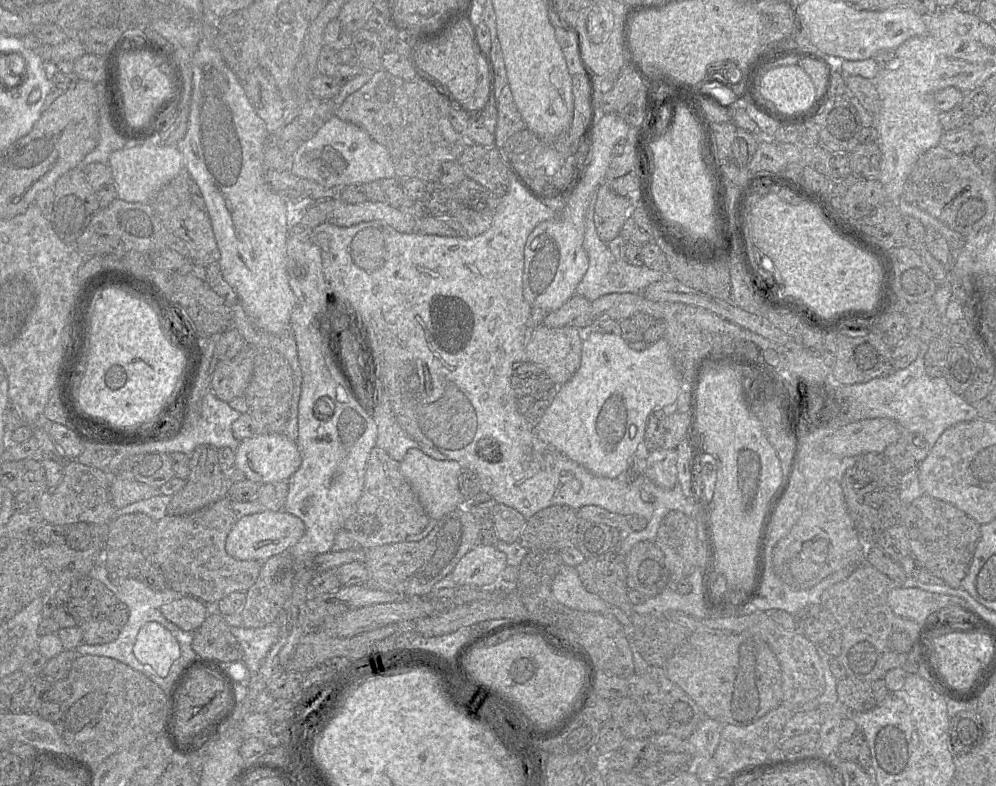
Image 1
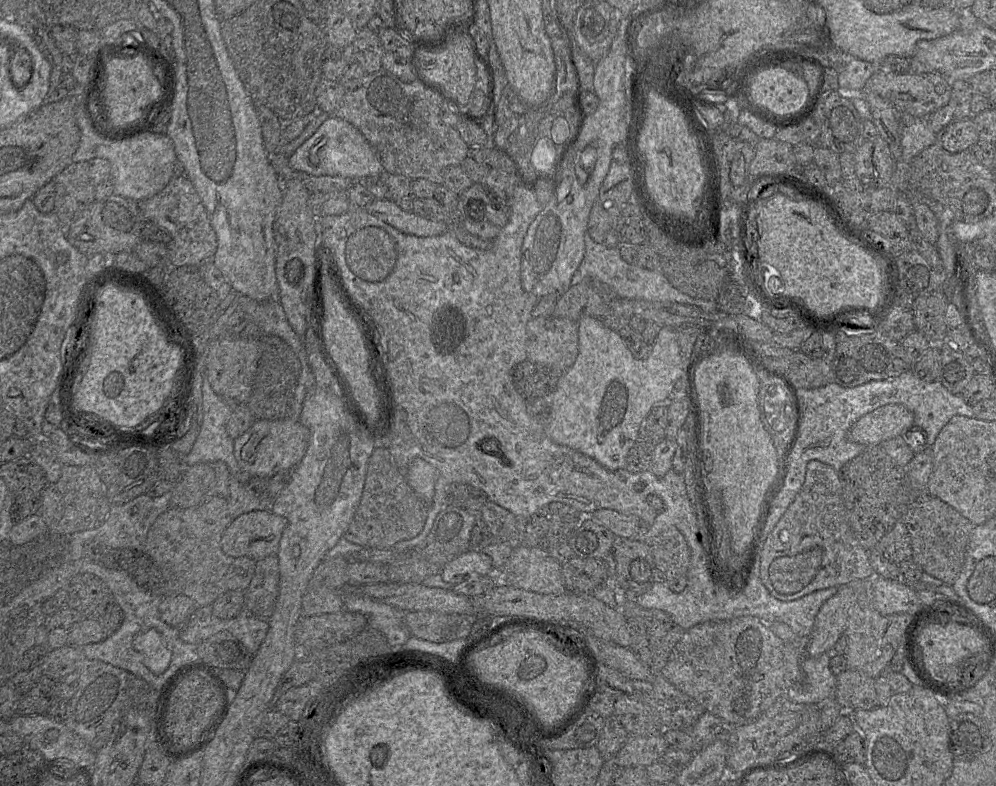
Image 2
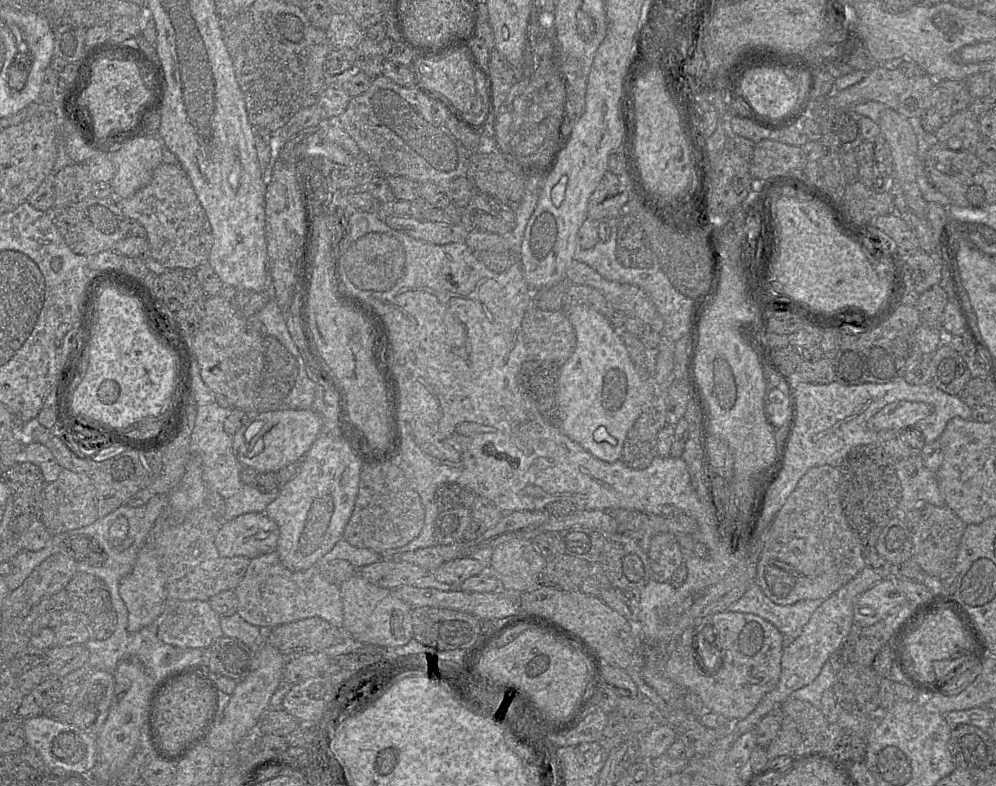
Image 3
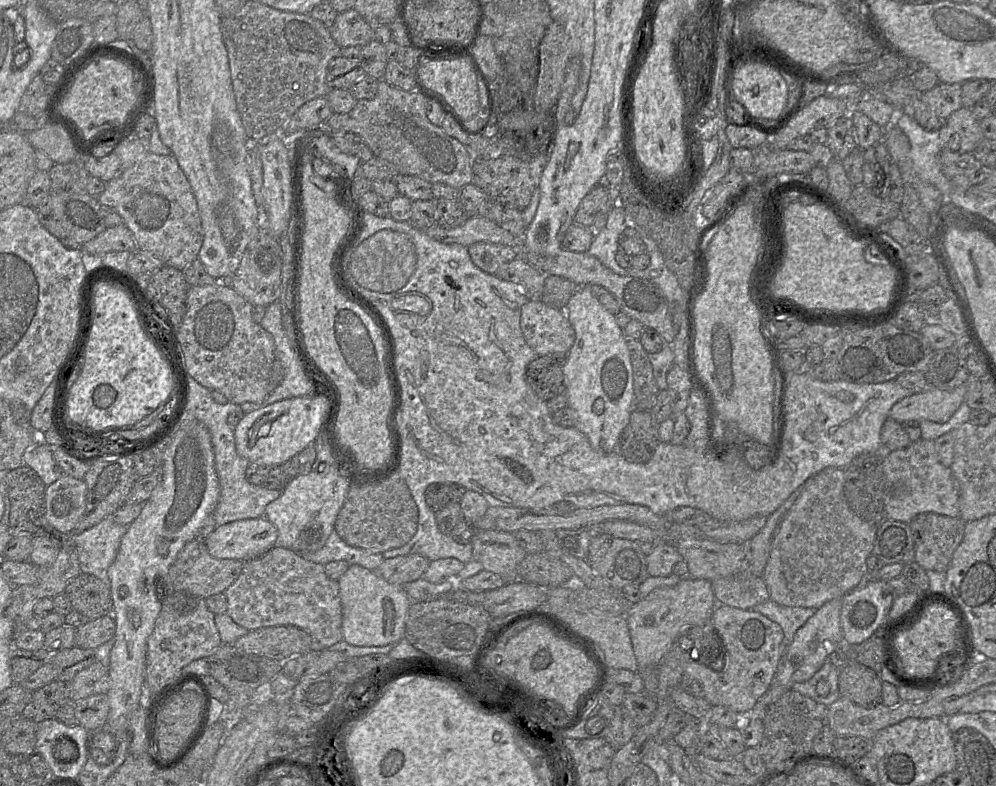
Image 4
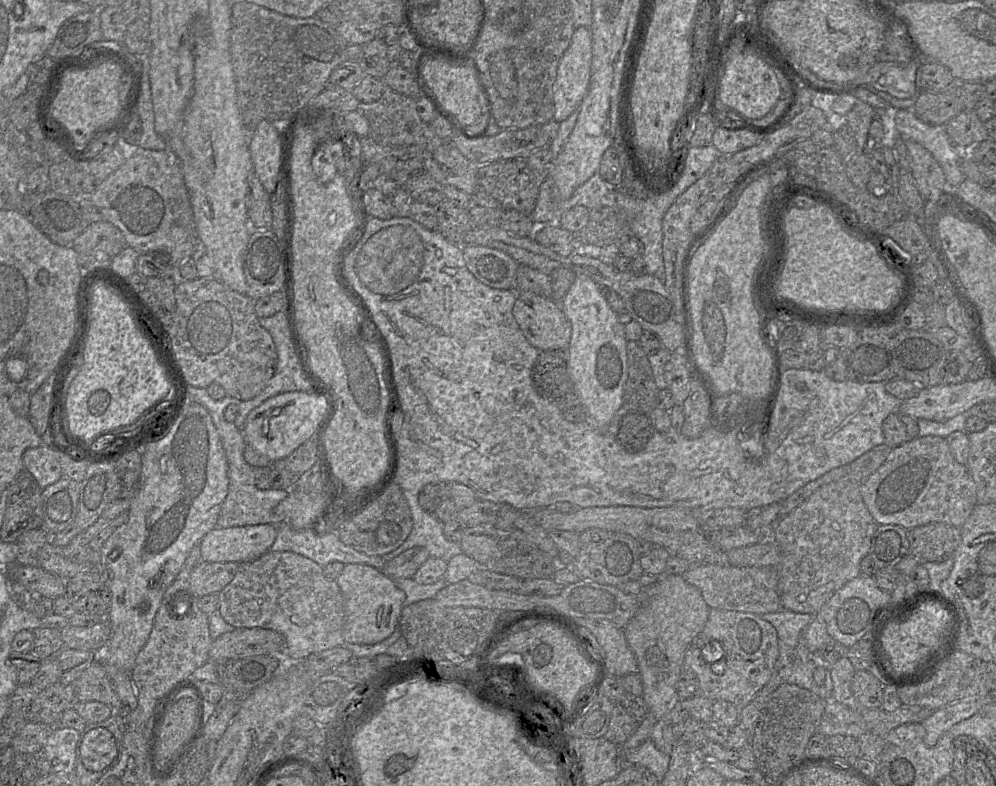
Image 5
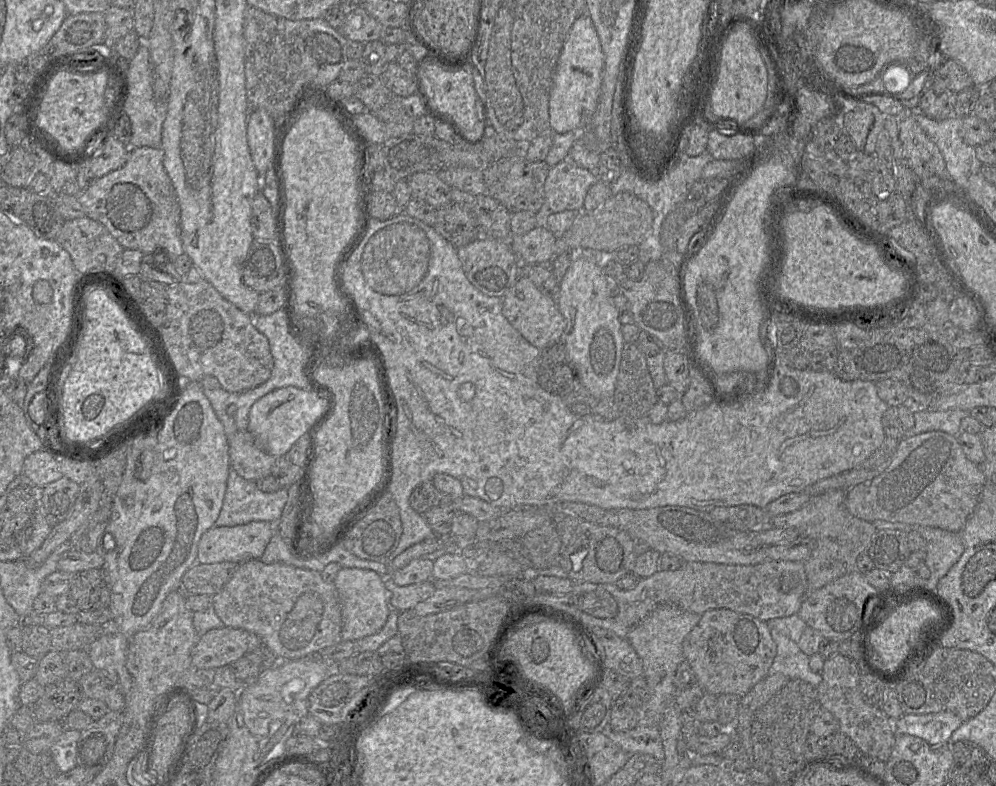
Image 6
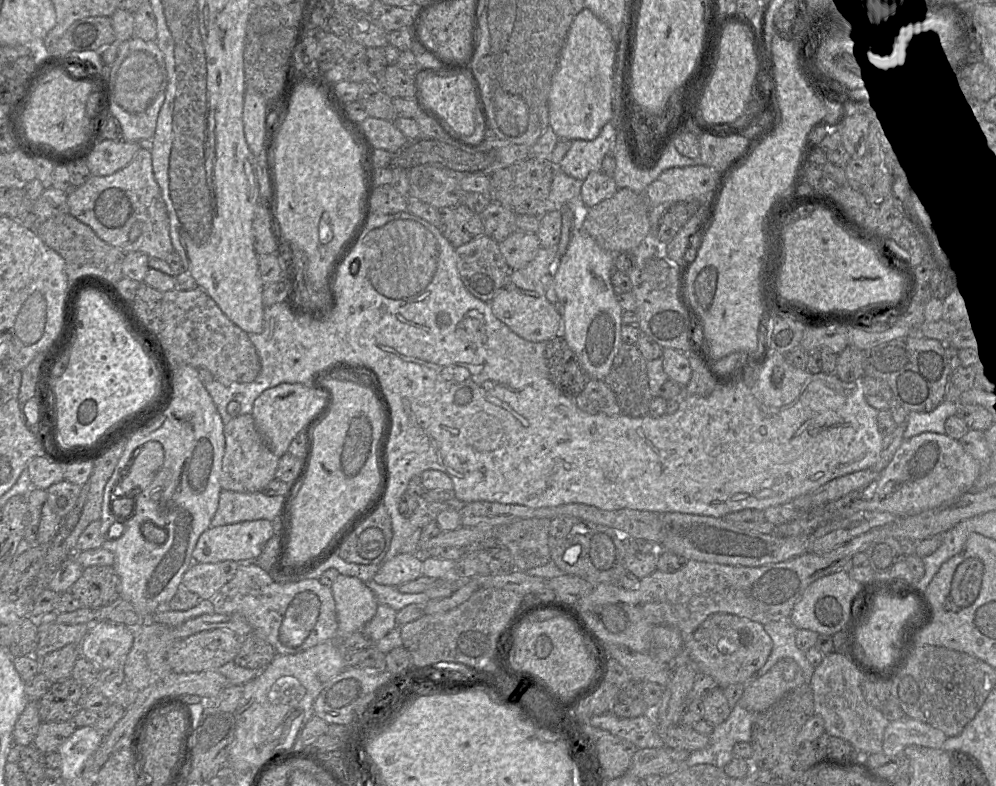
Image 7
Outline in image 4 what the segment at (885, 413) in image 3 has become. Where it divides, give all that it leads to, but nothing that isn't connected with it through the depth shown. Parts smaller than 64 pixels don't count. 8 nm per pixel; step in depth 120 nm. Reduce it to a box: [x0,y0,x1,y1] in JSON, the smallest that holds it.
[889,385,967,424]

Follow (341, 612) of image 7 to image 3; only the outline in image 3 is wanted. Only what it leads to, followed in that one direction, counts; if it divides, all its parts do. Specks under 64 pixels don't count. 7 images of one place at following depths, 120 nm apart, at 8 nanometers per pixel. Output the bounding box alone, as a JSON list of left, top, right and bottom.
[339,573,413,647]

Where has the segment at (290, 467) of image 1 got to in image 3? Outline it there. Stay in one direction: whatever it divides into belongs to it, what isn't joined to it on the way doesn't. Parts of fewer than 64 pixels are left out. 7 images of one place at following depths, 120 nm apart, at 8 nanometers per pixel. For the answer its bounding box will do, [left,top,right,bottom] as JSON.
[233,409,321,473]

